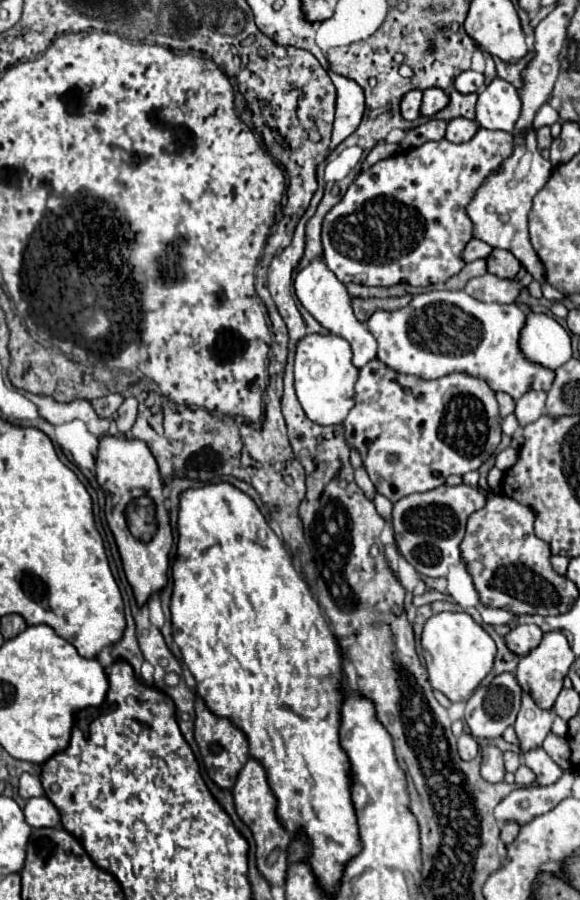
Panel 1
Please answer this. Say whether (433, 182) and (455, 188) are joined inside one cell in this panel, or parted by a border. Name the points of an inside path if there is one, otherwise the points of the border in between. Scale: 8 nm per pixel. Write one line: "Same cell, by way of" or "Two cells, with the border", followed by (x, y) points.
Same cell, by way of (444, 174)

